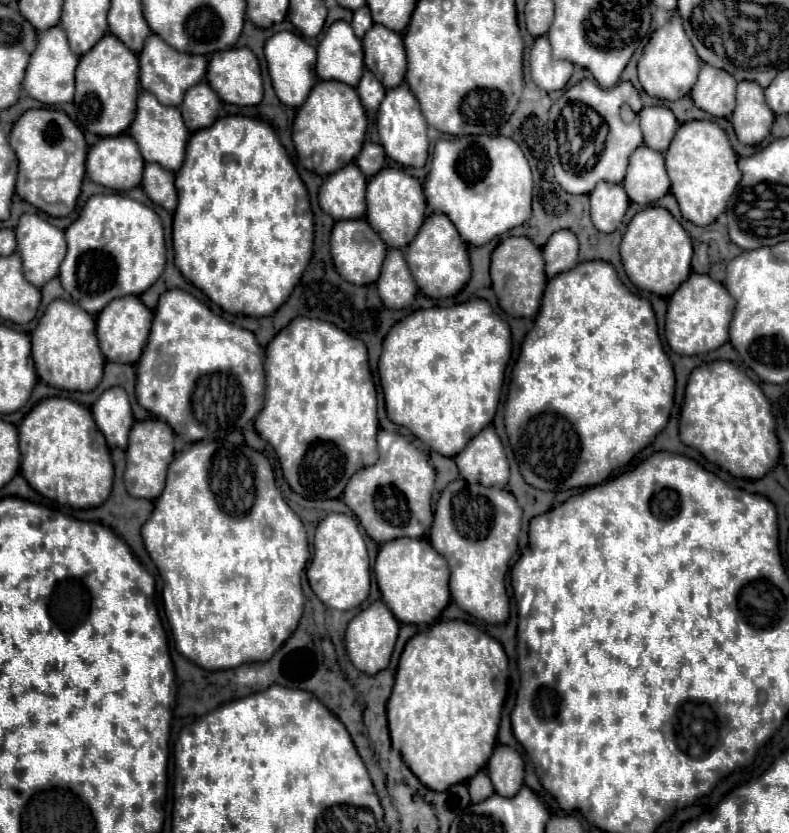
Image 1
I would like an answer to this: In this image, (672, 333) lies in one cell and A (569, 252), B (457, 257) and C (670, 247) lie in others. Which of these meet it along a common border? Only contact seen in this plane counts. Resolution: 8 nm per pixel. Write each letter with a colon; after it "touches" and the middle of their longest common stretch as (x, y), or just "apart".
A: apart
B: apart
C: touches (679, 284)

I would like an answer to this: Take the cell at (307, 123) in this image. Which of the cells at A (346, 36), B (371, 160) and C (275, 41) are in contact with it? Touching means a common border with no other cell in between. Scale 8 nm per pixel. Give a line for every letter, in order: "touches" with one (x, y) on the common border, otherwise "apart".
A: touches (337, 81)
B: touches (360, 151)
C: touches (307, 96)

